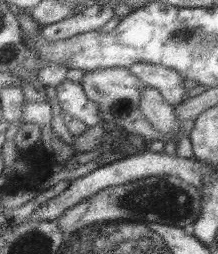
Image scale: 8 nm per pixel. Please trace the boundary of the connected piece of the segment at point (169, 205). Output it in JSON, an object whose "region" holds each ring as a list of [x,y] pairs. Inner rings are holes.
{"region":[[[148,176],[122,185],[106,186],[93,196],[63,210],[54,222],[65,236],[71,235],[81,227],[102,221],[134,221],[134,223],[152,221],[181,227],[190,234],[192,222],[201,212],[199,190],[200,188],[176,176]],[[144,205],[148,211],[144,211]]]}

